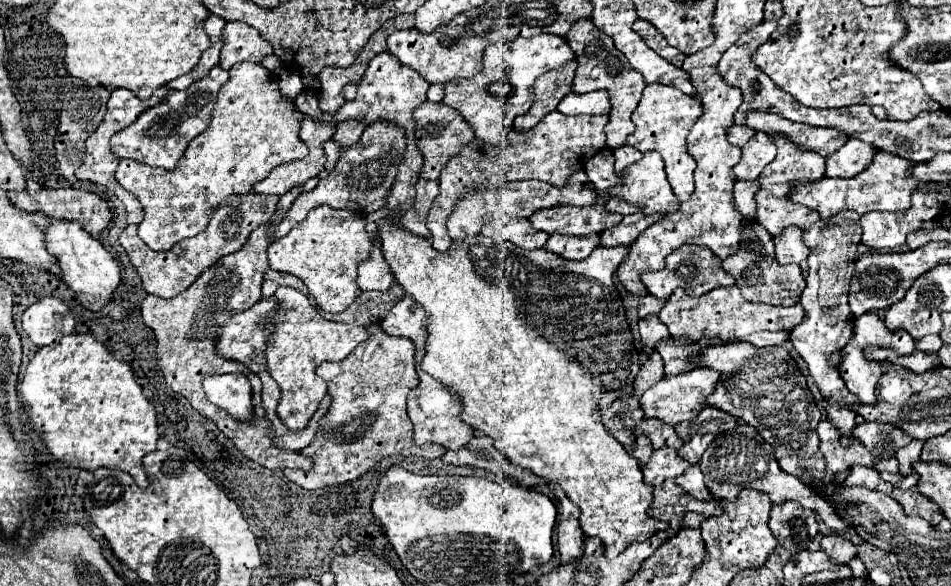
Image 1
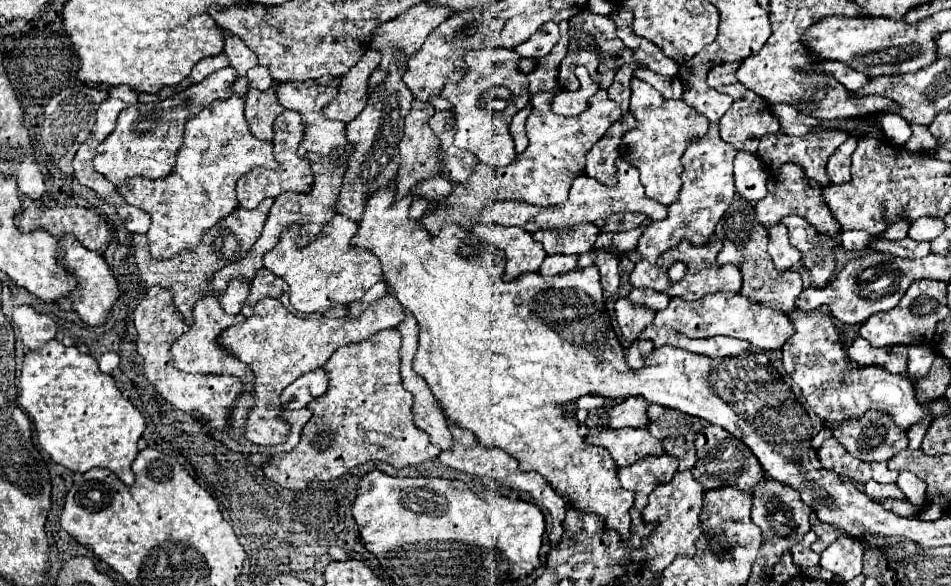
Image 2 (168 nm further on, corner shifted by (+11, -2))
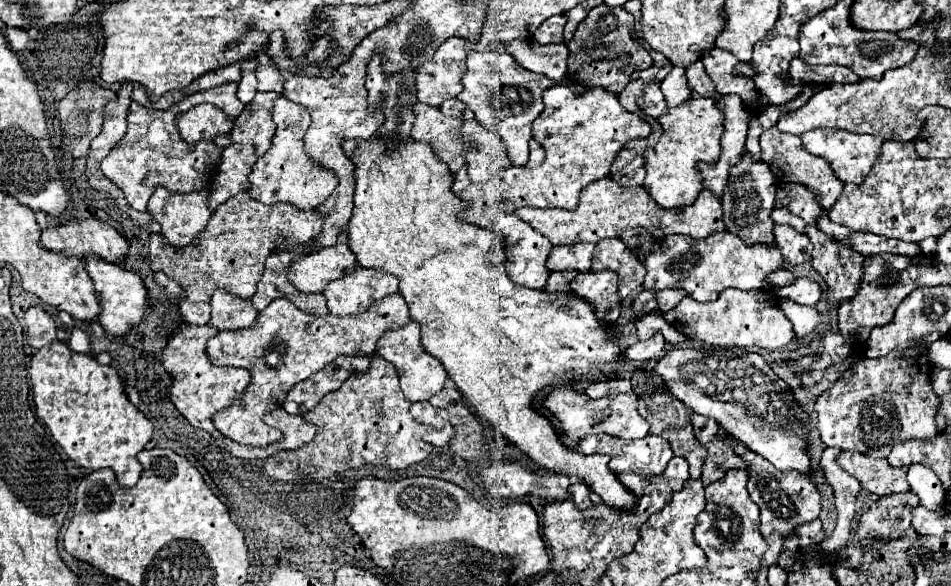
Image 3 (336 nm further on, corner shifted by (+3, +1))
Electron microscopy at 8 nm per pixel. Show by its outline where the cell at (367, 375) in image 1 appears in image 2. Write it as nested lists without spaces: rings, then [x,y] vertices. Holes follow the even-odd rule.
[[[390,328],[334,352],[324,366],[330,374],[328,392],[308,404],[312,418],[302,430],[300,444],[290,454],[276,454],[264,462],[264,474],[284,488],[300,490],[312,480],[336,480],[350,468],[370,460],[384,460],[394,468],[404,468],[436,458],[440,448],[430,444],[428,434],[414,426],[414,398],[402,386],[398,350],[400,334]]]

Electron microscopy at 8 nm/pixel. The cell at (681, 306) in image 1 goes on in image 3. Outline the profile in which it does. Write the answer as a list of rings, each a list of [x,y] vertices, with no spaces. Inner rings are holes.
[[[724,289],[716,301],[698,303],[690,297],[684,297],[672,311],[662,313],[662,317],[684,331],[692,339],[704,341],[712,347],[760,347],[760,349],[784,349],[794,339],[794,329],[784,311],[776,307],[772,301],[772,289],[758,291],[740,291],[740,289]]]

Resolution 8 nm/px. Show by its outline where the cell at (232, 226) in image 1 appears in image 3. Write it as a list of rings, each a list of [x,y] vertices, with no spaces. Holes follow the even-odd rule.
[[[244,191],[218,205],[212,215],[214,239],[200,237],[198,245],[192,243],[184,249],[164,243],[160,233],[150,235],[150,265],[152,271],[162,271],[170,279],[178,281],[186,289],[186,299],[180,305],[180,313],[186,323],[208,325],[210,321],[210,297],[216,289],[224,289],[240,299],[250,299],[256,291],[256,283],[264,271],[264,261],[272,253],[272,239],[276,235],[290,235],[292,243],[304,243],[320,231],[320,215],[316,211],[302,211],[290,203],[262,205],[252,201]]]

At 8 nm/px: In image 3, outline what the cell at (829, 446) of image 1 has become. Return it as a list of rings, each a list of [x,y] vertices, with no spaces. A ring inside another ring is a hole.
[[[842,451],[838,455],[838,465],[854,475],[862,487],[876,495],[888,495],[888,493],[902,493],[908,491],[906,473],[904,469],[892,467],[886,459],[874,459],[868,455],[860,455],[854,451]]]

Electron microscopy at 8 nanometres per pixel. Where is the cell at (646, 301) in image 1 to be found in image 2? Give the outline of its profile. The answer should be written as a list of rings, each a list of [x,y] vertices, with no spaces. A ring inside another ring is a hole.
[[[634,288],[628,296],[632,302],[638,302],[638,304],[644,304],[652,310],[664,310],[664,306],[668,306],[670,298],[666,294],[660,294],[656,290],[644,290],[644,288]]]

